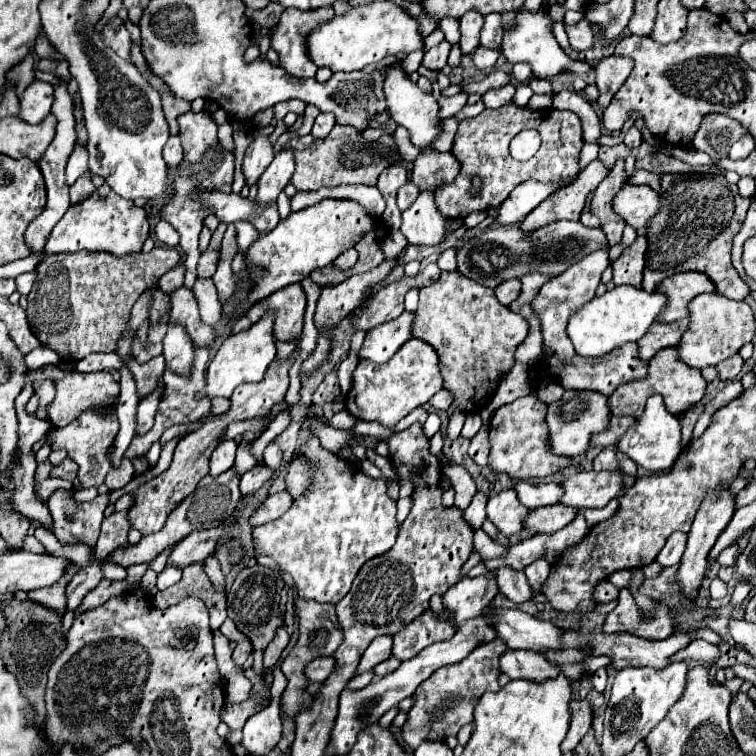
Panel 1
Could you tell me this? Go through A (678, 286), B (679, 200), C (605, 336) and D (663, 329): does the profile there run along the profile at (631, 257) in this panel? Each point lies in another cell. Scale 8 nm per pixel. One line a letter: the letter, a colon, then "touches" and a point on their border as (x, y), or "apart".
A: apart
B: touches (644, 262)
C: touches (629, 284)
D: apart

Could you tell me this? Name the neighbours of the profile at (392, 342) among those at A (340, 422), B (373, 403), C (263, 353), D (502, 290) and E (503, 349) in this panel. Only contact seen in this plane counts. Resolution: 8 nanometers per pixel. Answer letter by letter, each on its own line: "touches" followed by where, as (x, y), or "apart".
A: apart
B: touches (390, 358)
C: apart
D: apart
E: touches (413, 324)

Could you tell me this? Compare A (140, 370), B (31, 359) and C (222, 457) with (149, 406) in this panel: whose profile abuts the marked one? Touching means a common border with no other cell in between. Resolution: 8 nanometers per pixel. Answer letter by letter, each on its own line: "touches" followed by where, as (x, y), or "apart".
A: touches (149, 393)
B: apart
C: apart

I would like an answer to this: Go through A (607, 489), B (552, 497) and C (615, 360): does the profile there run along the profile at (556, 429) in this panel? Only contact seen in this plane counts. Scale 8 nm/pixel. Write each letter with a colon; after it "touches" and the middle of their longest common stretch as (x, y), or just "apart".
A: apart
B: apart
C: touches (588, 390)

